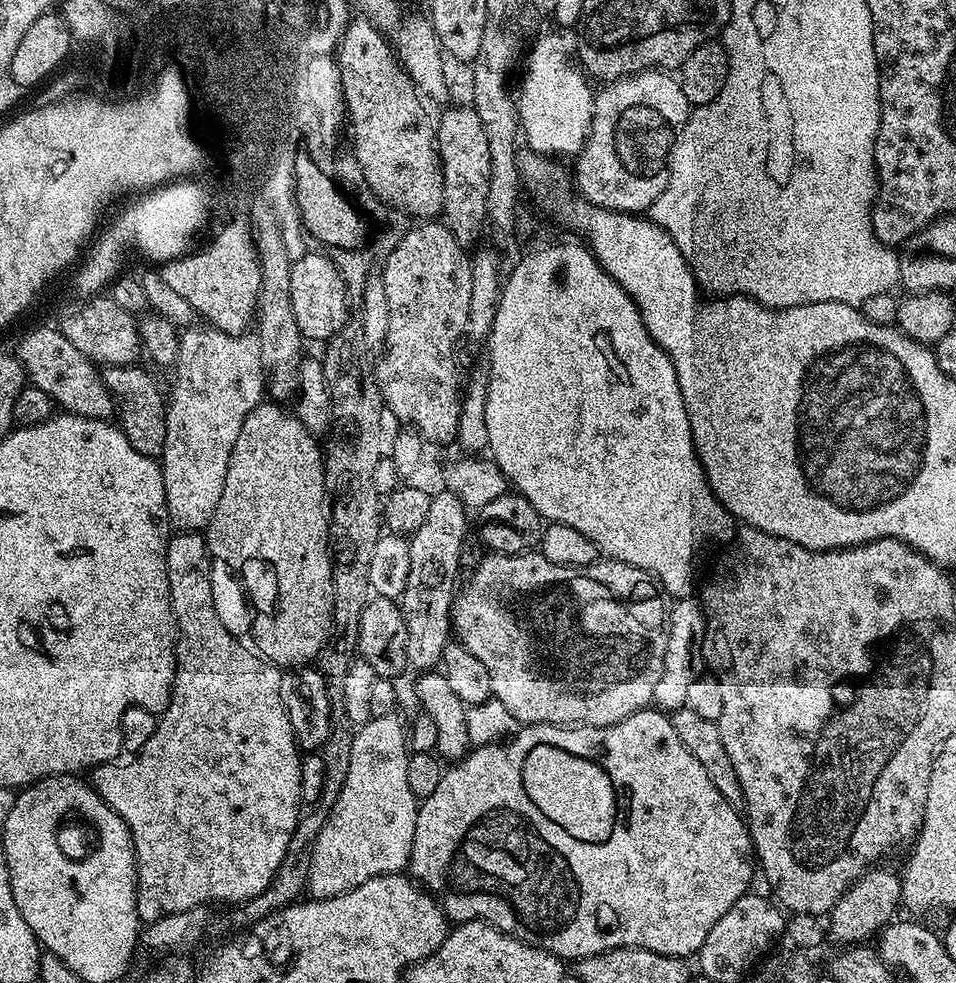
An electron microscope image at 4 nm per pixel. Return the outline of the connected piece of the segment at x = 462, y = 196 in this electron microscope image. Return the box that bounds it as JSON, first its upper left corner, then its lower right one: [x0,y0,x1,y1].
[435,108,490,246]

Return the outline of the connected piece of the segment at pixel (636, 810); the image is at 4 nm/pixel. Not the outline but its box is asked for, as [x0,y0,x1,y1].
[437,708,754,962]

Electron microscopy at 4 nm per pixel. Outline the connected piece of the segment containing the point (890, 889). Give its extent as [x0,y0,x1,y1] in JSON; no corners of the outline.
[826,867,902,946]

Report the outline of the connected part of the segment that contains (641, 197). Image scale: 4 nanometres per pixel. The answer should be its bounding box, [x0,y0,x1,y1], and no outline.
[574,103,661,213]

